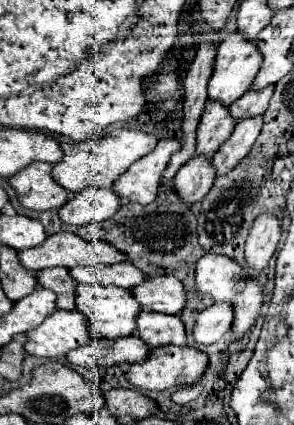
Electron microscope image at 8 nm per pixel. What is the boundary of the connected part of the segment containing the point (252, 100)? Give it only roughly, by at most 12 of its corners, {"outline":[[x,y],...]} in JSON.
{"outline":[[275,85],[249,89],[231,103],[235,119],[265,113]]}

